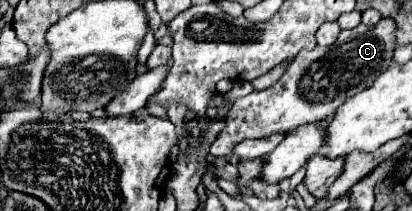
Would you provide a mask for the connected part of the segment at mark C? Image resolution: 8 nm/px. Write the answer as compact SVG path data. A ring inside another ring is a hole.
M382 18L374 28L370 28L366 24L358 24L352 30L342 30L332 46L326 46L326 48L316 46L314 50L300 52L274 86L270 86L266 90L256 90L256 92L236 100L228 108L226 118L224 118L226 126L220 130L220 136L216 136L216 140L212 142L210 154L212 156L230 156L234 144L238 144L244 138L266 138L272 134L288 134L306 122L328 120L344 104L344 100L352 98L356 92L362 92L364 88L370 88L374 84L376 76L380 76L380 72L384 72L392 64L394 50L396 50L396 22L392 18Z

